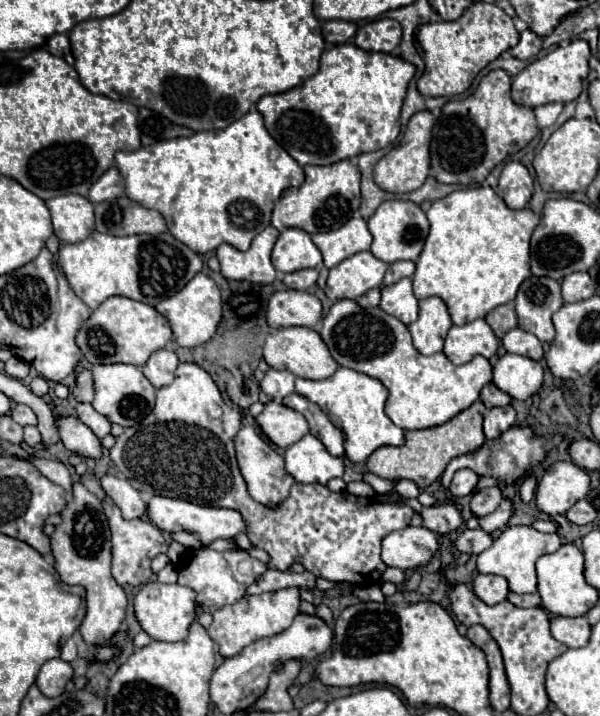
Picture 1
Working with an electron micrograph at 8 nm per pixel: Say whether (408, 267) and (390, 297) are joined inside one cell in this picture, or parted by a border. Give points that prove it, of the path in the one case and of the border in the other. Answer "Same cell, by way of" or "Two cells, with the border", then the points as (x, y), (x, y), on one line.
Two cells, with the border (383, 285), (390, 286), (391, 284), (394, 284), (395, 282), (402, 280), (403, 278), (412, 277)

